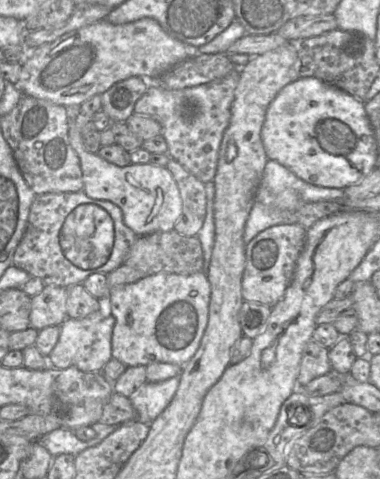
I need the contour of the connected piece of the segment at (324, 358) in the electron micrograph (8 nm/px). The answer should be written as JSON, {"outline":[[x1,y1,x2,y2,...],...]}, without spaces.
{"outline":[[311,339,303,352,297,377,298,388,305,387,313,379,328,374,332,370,329,349]]}

